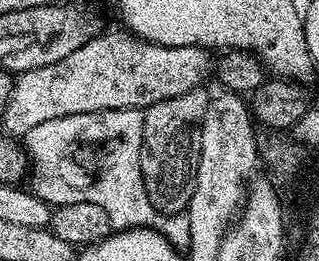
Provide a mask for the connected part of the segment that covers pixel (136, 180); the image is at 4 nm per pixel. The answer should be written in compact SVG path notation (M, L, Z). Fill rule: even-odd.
M100 110L90 114L43 120L43 124L31 128L31 132L23 139L27 162L31 167L27 174L28 189L35 197L53 208L84 202L99 204L99 208L107 212L109 225L114 231L156 227L159 212L151 204L141 175L144 119L144 113L139 110Z

